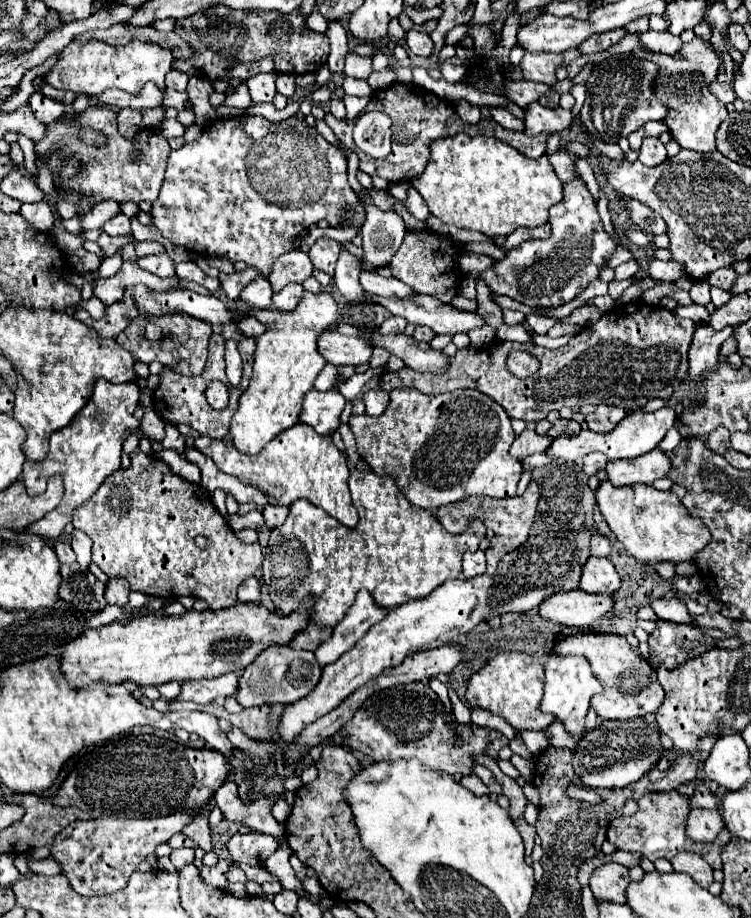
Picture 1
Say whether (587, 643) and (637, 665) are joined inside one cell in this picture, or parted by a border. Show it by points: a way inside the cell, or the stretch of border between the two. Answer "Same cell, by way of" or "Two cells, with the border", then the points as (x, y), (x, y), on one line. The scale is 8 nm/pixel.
Same cell, by way of (636, 664)

